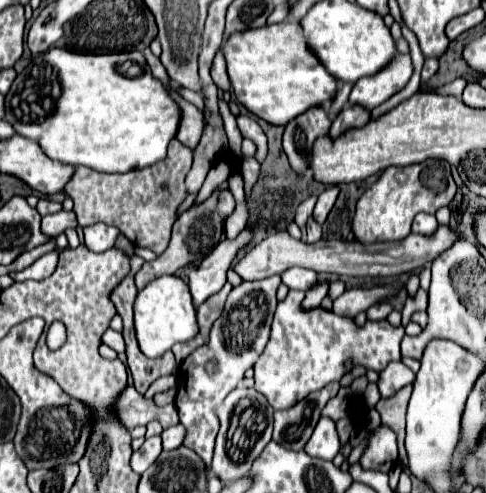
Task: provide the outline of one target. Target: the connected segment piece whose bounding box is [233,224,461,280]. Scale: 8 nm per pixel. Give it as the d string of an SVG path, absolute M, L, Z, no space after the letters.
M439 224L435 234L431 238L421 234L409 234L405 240L399 242L375 242L375 244L363 244L359 240L321 240L319 244L305 244L301 240L295 240L289 236L289 232L277 232L273 236L267 236L257 246L253 246L235 266L233 270L243 280L261 280L269 278L273 274L281 274L291 266L309 268L323 274L339 274L339 276L401 276L407 272L413 272L425 264L431 264L439 254L449 250L453 244L461 240L459 232L449 228L447 224Z

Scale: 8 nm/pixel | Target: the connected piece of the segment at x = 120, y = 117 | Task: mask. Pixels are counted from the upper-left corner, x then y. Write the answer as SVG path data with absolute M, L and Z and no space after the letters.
M51 48L43 54L33 56L33 60L29 62L29 66L17 74L13 88L5 94L5 118L13 130L29 140L35 140L41 150L55 162L63 162L69 166L87 166L91 170L99 170L99 172L129 172L135 168L145 168L151 166L159 160L163 160L167 156L167 144L171 138L175 138L177 134L177 126L179 126L179 106L167 96L165 88L161 86L159 80L155 80L151 76L151 70L145 62L145 56L141 52L119 52L119 54L75 54L63 48Z

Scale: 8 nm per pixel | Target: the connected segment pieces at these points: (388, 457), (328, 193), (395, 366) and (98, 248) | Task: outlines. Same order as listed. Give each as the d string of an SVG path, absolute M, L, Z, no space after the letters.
M379 426L373 436L371 442L365 450L365 454L361 456L361 466L363 468L371 468L371 470L381 470L381 472L389 472L391 466L395 466L397 462L397 438L395 432L387 426Z
M335 186L335 188L325 188L323 194L319 196L319 200L317 200L317 204L315 204L315 210L313 210L313 216L315 216L315 220L317 220L319 224L323 224L325 218L327 218L327 214L331 212L331 208L333 208L333 204L335 204L335 200L337 200L337 194L339 194L339 186Z
M389 362L383 370L381 370L381 378L377 382L379 392L383 398L393 396L399 388L403 388L405 384L411 384L415 380L415 374L403 364L403 362Z
M91 224L91 226L85 226L83 228L83 240L87 244L89 250L93 252L105 252L109 248L115 246L115 238L119 236L119 230L113 228L113 226L107 226L107 224Z

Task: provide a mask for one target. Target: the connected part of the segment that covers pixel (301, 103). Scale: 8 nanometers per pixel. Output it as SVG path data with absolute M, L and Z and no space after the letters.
M297 22L267 24L259 30L233 34L223 42L221 50L239 104L269 124L285 126L307 108L325 104L335 96L335 78L311 54Z

